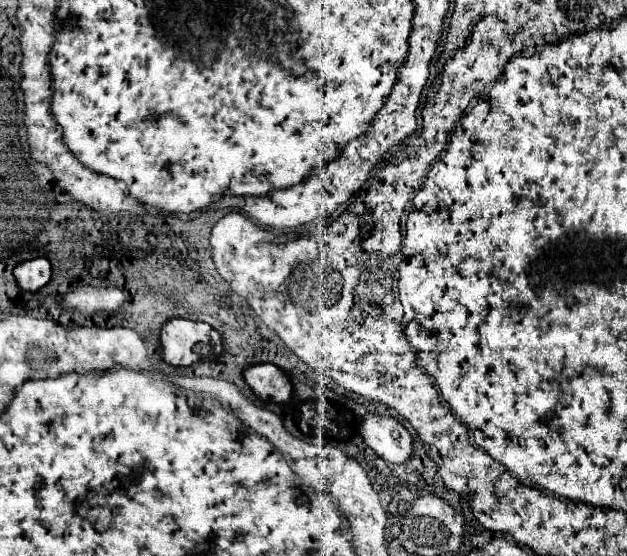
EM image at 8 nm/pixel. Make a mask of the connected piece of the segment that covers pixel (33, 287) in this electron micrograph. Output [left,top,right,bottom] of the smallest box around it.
[15,257,51,291]

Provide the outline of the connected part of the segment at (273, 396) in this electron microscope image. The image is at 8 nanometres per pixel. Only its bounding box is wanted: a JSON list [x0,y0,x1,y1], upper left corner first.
[243,363,291,403]

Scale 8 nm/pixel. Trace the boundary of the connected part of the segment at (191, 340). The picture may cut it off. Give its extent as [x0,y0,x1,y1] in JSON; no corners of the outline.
[161,319,221,367]

